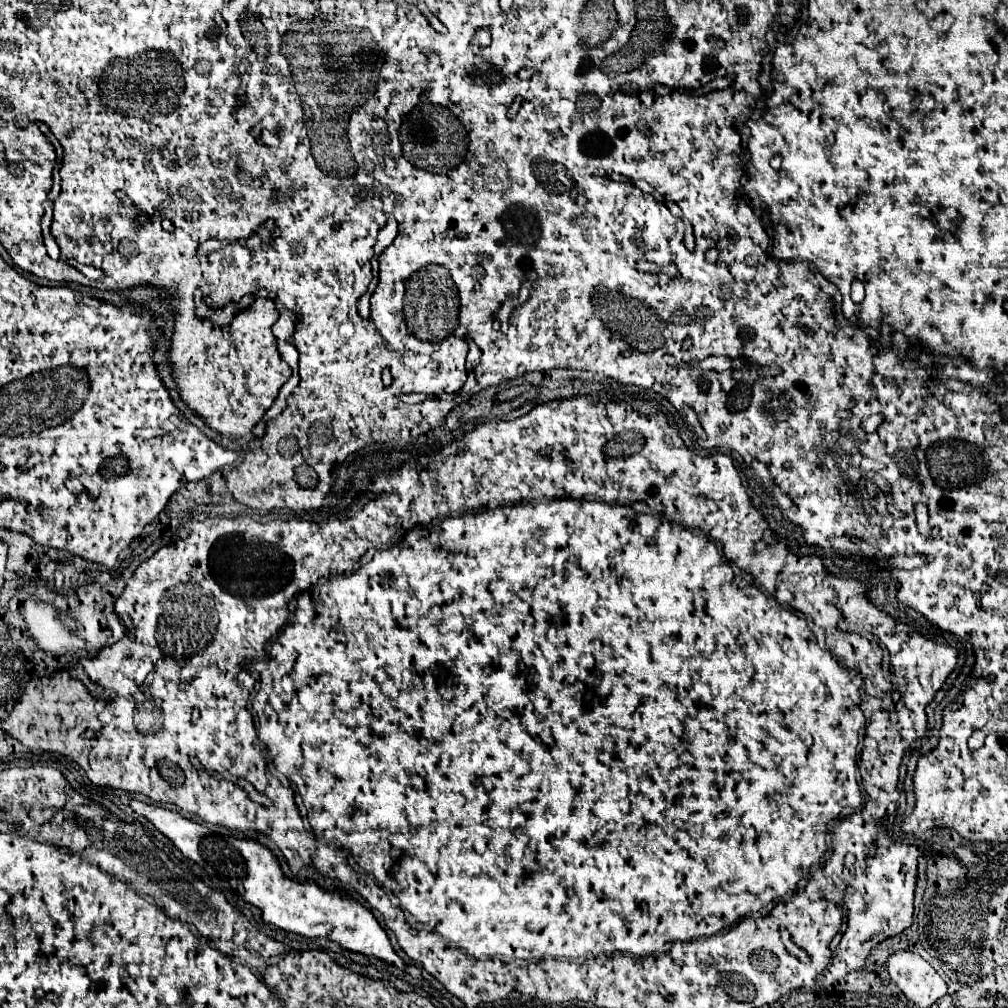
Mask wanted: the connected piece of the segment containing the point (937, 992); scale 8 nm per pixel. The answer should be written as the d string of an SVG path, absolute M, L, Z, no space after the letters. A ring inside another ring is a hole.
M897 951L891 955L887 967L891 979L899 985L905 997L919 1007L931 1007L947 993L947 983L919 955Z

